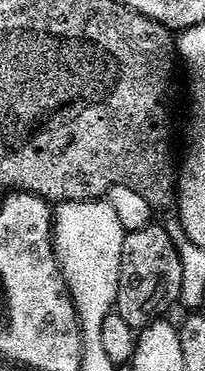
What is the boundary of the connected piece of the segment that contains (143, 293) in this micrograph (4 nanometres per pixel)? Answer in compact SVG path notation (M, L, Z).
M152 222L145 230L124 235L121 250L121 274L115 312L129 326L142 330L164 319L171 307L178 305L182 292L182 266L178 246L162 223Z

